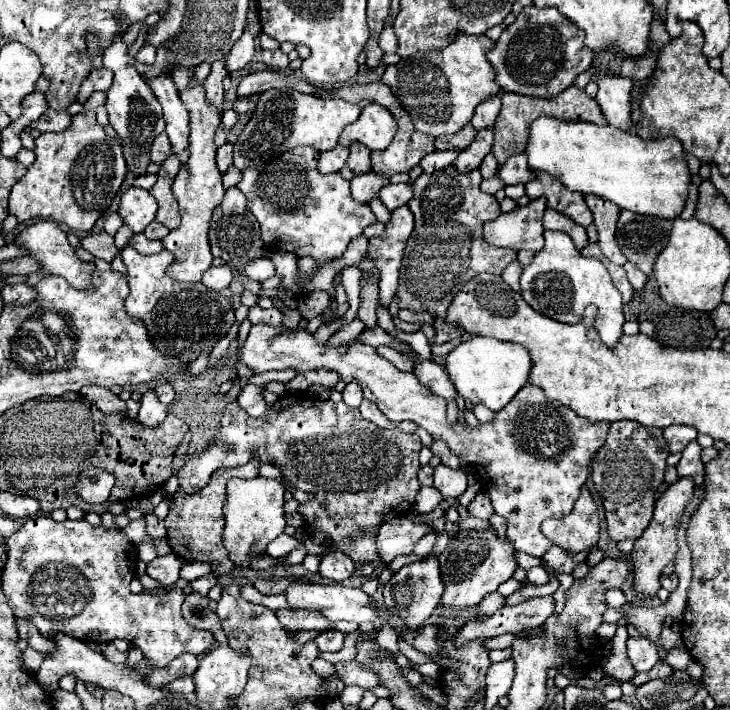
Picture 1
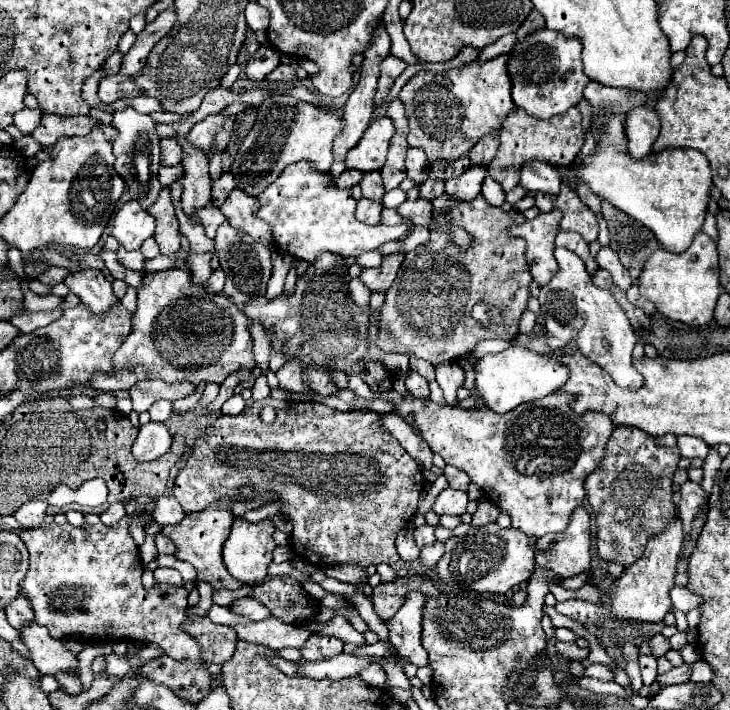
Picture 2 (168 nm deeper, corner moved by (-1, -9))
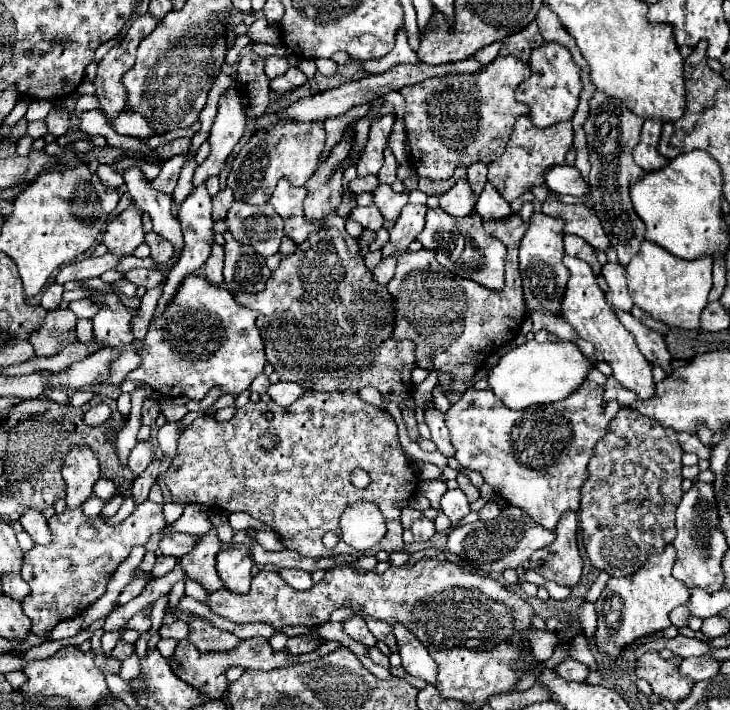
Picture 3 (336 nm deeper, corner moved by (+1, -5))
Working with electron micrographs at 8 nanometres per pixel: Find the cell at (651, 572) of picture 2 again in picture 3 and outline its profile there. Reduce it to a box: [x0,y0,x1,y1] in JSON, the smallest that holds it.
[595,544,689,658]

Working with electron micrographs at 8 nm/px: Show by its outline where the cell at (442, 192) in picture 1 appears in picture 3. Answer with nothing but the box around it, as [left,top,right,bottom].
[387,214,529,402]

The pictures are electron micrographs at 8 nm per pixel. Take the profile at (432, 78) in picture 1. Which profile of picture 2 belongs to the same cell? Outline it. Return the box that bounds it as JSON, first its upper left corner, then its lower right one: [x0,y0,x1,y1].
[399,56,515,164]

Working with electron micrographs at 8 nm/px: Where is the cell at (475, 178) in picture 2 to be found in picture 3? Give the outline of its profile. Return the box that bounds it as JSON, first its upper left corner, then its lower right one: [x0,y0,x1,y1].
[439,178,475,216]

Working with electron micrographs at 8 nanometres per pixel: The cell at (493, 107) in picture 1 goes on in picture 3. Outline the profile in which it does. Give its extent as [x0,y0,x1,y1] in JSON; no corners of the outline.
[467,162,487,196]

